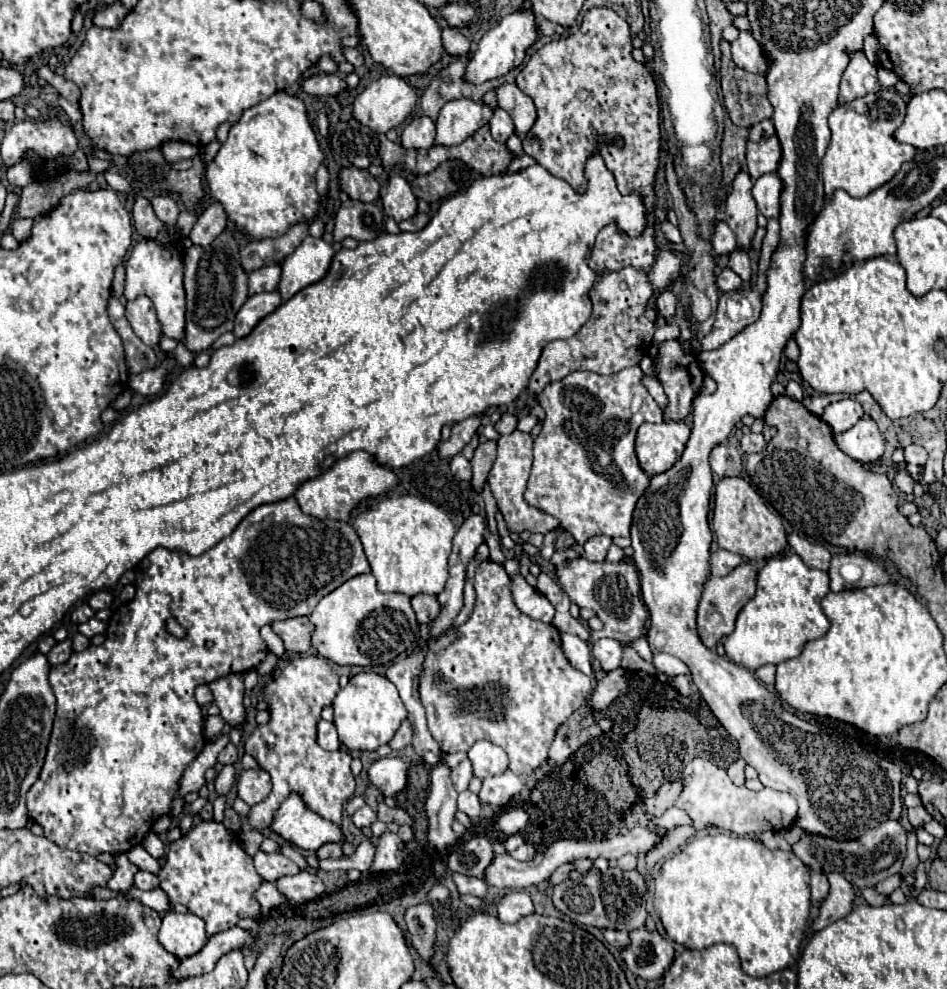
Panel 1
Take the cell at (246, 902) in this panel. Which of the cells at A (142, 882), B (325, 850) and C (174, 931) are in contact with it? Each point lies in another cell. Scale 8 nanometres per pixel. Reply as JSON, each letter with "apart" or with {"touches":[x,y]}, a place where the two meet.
{"A":{"touches":[158,880]},"B":"apart","C":{"touches":[203,921]}}

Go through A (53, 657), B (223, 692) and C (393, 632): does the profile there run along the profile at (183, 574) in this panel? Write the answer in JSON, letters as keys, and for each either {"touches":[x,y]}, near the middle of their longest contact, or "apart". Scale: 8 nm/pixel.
{"A":{"touches":[63,663]},"B":{"touches":[225,676]},"C":{"touches":[335,589]}}

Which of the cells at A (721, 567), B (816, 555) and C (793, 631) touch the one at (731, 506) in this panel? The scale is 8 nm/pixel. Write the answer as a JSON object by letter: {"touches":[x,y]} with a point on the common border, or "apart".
{"A":{"touches":[732,552]},"B":{"touches":[787,540]},"C":{"touches":[776,555]}}

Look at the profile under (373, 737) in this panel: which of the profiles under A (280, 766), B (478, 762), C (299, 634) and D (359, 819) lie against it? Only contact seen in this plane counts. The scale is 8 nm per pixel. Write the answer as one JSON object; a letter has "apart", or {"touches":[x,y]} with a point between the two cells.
{"A":{"touches":[335,696]},"B":"apart","C":"apart","D":"apart"}

